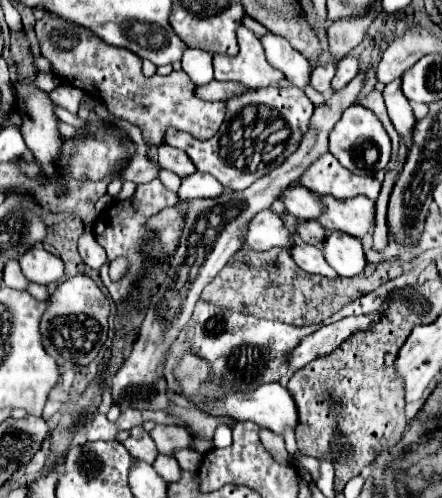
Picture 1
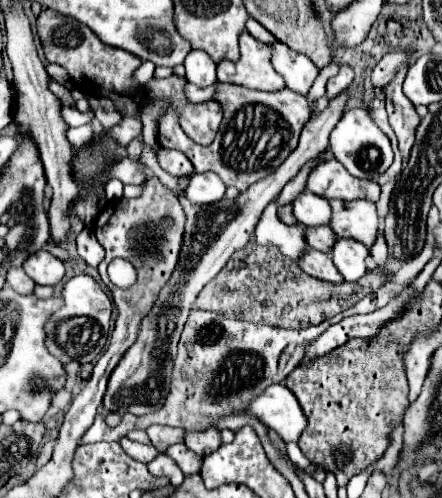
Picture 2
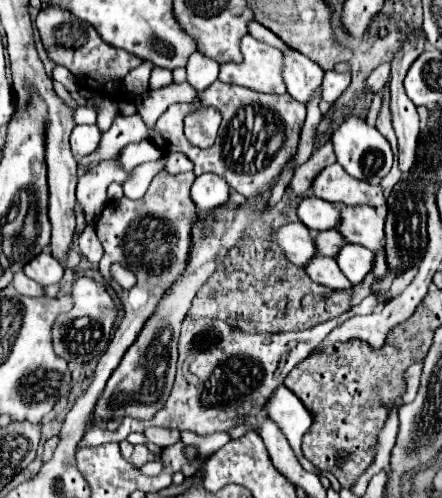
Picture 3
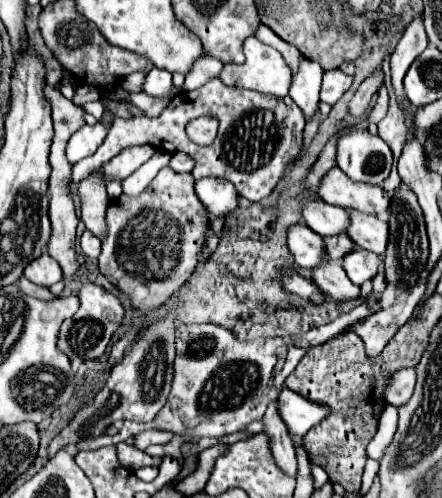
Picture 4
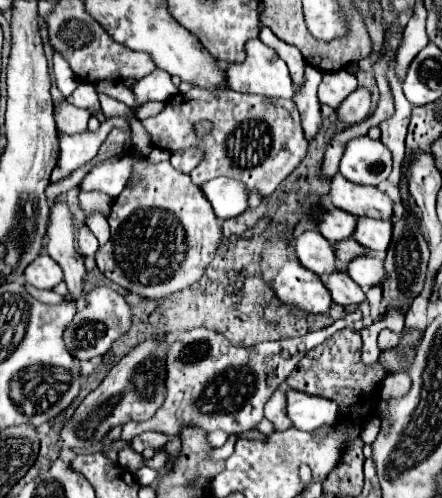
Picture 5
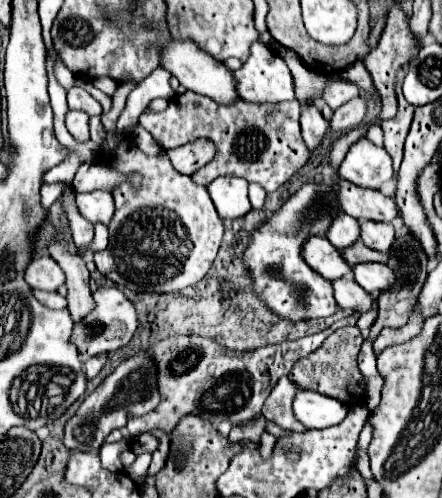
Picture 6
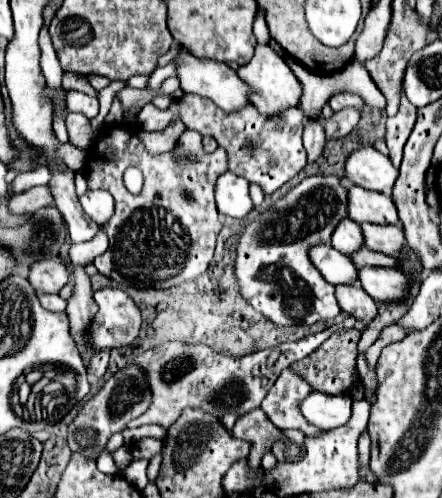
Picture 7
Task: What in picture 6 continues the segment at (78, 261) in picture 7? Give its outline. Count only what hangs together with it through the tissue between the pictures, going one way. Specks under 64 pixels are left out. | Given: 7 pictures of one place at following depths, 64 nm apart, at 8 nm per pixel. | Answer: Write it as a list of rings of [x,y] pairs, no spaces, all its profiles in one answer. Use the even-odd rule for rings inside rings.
[[[94,224],[94,230],[96,230],[94,240],[88,244],[88,248],[84,248],[84,250],[78,248],[78,250],[76,250],[76,256],[84,258],[84,256],[88,256],[88,254],[96,254],[96,252],[106,250],[106,246],[108,246],[108,228],[106,228],[104,224]]]

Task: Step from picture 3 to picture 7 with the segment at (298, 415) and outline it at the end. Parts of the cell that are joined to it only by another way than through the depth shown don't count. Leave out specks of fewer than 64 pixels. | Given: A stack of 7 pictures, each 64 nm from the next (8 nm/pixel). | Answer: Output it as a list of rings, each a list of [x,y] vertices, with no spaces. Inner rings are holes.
[[[312,392],[302,404],[300,410],[304,414],[304,418],[324,430],[332,430],[338,428],[342,424],[346,424],[352,416],[352,398],[350,396],[332,396],[332,394],[320,394],[320,392]]]

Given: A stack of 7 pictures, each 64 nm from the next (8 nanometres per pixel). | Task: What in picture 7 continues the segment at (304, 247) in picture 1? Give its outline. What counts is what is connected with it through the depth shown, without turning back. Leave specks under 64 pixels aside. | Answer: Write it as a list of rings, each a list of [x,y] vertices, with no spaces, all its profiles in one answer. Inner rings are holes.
[[[356,284],[356,288],[348,288],[348,286],[340,286],[336,288],[336,298],[340,308],[354,316],[356,320],[362,320],[364,324],[370,324],[374,320],[374,316],[378,314],[378,306],[376,302]]]

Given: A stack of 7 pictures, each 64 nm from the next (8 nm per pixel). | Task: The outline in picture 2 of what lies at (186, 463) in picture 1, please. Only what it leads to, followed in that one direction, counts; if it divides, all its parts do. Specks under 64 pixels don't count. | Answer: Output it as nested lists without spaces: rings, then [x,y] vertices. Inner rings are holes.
[[[174,444],[166,450],[166,454],[178,464],[178,468],[184,474],[198,474],[202,468],[202,458],[198,454],[194,454],[192,450],[188,450],[184,444]]]

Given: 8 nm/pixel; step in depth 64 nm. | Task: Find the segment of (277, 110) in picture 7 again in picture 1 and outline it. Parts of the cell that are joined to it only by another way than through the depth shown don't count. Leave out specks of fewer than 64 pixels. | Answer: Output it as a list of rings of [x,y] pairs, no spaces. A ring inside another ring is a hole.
[[[244,26],[238,30],[238,44],[238,56],[214,56],[216,80],[240,82],[246,88],[268,88],[284,80],[284,74],[268,64],[260,38]]]

